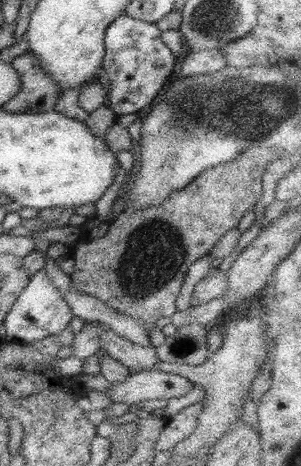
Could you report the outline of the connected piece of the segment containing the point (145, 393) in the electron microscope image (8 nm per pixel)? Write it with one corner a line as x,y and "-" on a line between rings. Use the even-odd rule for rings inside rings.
145,370
132,372
124,382
111,384
104,393
113,402
132,405
141,401
157,400
157,398
178,400
194,386
195,384
179,374

